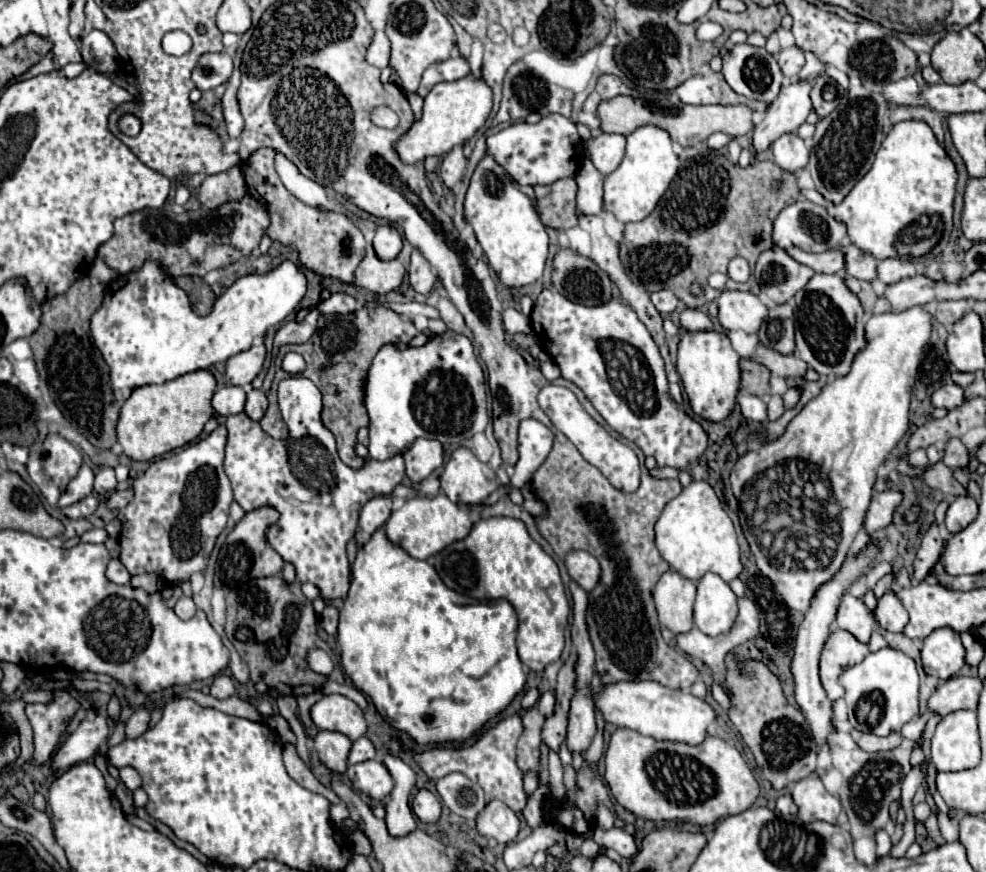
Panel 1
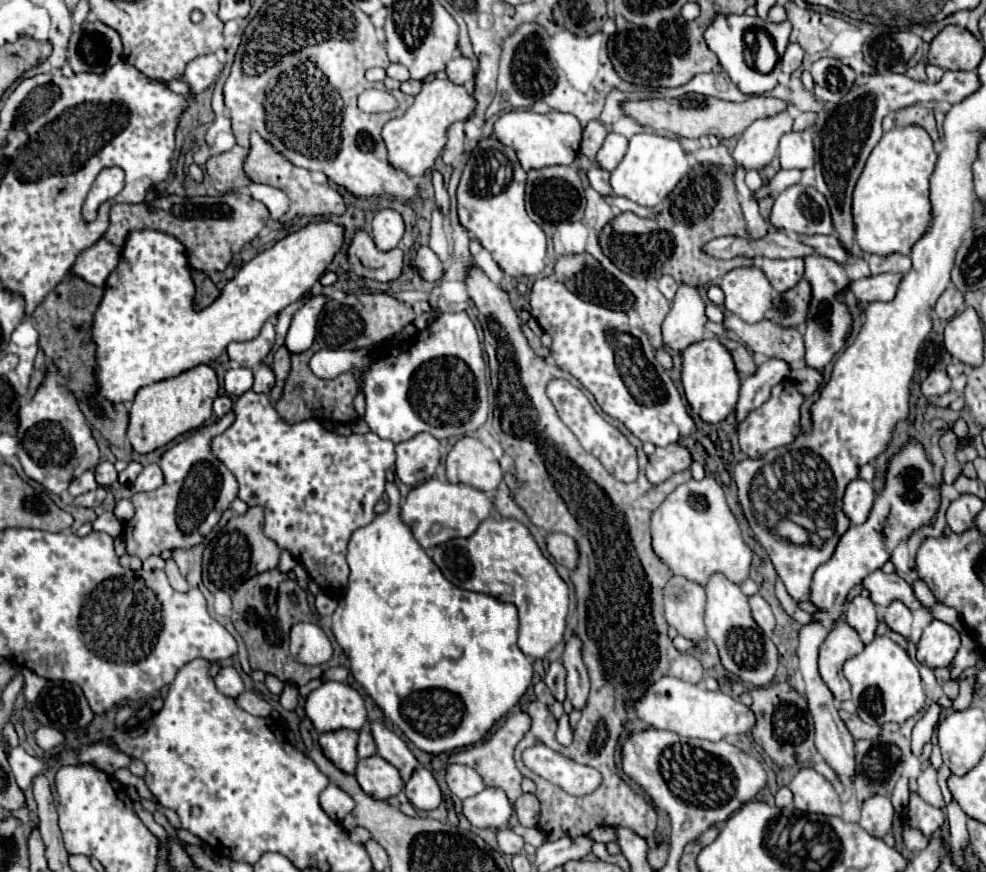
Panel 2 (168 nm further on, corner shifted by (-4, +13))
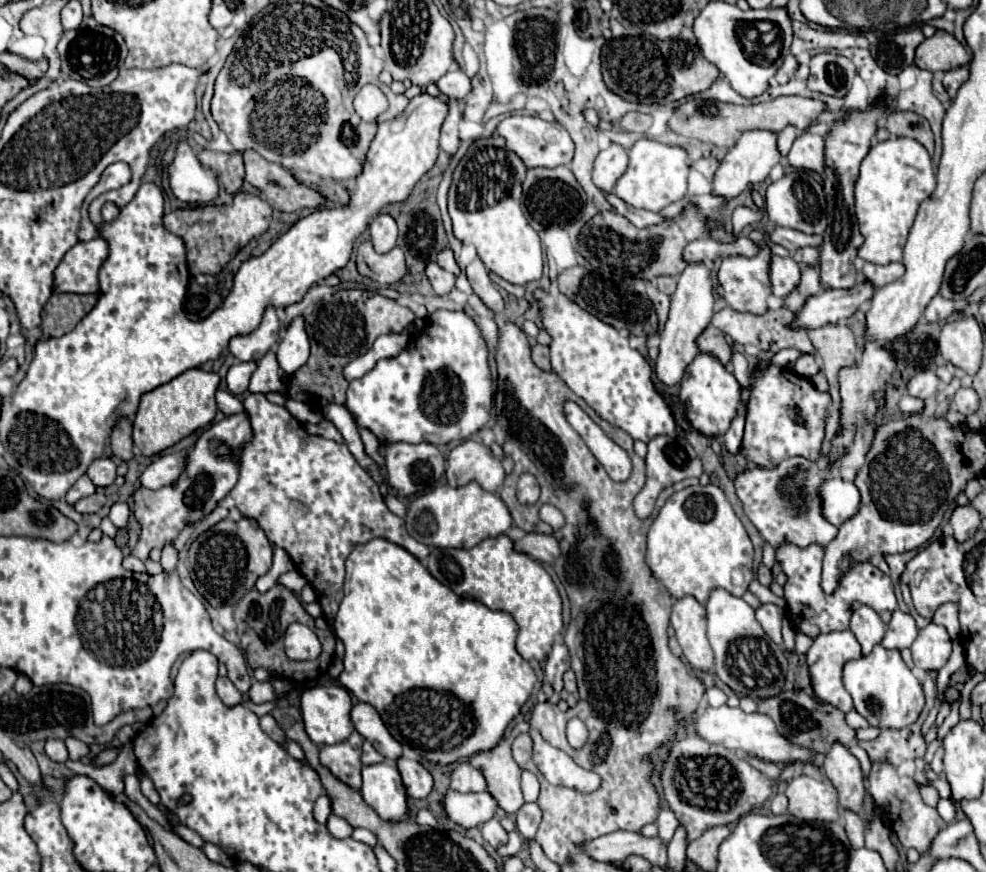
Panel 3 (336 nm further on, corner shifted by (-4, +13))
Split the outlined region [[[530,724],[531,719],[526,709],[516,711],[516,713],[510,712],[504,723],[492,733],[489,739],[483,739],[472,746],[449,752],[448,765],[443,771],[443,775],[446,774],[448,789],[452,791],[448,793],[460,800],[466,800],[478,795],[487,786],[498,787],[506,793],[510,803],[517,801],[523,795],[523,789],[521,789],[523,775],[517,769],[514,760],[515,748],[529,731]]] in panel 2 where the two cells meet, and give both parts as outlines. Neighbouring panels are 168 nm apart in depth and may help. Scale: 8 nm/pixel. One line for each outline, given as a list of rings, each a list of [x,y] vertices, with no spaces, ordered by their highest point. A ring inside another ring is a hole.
[[[526,709],[516,711],[516,713],[510,712],[504,723],[492,733],[489,739],[483,739],[472,746],[466,746],[463,749],[449,752],[450,756],[448,756],[447,763],[473,767],[480,774],[485,785],[502,789],[510,803],[514,803],[523,795],[523,789],[521,789],[523,775],[517,769],[514,760],[515,748],[518,742],[524,738],[525,733],[529,731],[530,724],[531,719],[527,715]]]
[[[448,764],[444,769],[443,775],[446,774],[446,783],[448,789],[452,792],[450,795],[460,800],[466,800],[482,792],[487,785],[473,767],[463,764]]]

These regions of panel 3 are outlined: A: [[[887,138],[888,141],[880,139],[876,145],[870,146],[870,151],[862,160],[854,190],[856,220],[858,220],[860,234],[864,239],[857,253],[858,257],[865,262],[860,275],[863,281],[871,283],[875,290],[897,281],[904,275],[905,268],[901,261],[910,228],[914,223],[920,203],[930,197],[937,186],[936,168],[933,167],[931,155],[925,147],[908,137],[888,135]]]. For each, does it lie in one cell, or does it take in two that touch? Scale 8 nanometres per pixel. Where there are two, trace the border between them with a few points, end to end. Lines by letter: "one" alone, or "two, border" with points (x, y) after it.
A: two, border (865, 262), (873, 262), (875, 264), (886, 264), (892, 261), (900, 262)

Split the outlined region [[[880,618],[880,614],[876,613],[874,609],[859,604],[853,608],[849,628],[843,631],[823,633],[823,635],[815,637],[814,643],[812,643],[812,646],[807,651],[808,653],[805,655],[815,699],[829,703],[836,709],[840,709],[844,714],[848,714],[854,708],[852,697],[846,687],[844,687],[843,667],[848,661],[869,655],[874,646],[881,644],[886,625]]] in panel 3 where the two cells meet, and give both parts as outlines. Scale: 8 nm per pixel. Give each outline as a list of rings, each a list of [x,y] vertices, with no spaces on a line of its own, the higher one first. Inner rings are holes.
[[[861,604],[854,606],[849,631],[854,633],[860,643],[861,656],[869,655],[874,646],[881,644],[886,625],[880,618],[880,614],[871,607]]]
[[[849,628],[843,631],[823,633],[823,635],[815,637],[814,643],[807,652],[805,662],[808,664],[808,673],[810,673],[810,683],[812,683],[811,687],[815,699],[829,703],[836,709],[840,709],[842,713],[848,714],[854,705],[850,693],[844,687],[843,667],[848,661],[861,657],[861,646],[854,633],[849,631]]]

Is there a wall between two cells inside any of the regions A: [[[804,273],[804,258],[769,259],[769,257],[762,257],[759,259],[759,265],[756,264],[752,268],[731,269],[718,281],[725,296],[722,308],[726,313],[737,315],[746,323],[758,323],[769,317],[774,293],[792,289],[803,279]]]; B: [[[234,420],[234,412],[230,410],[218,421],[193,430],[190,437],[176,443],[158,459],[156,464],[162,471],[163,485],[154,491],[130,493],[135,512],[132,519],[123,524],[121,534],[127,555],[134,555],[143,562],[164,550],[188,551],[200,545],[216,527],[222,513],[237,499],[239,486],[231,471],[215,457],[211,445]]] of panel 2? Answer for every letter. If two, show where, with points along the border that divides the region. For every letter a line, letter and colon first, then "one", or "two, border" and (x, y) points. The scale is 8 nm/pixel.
A: two, border (759, 264), (761, 271), (774, 292)
B: one

